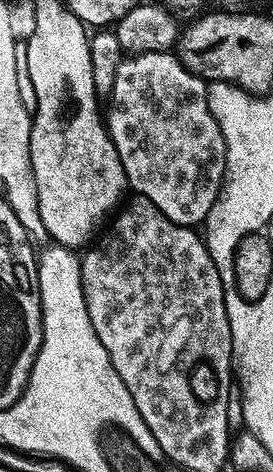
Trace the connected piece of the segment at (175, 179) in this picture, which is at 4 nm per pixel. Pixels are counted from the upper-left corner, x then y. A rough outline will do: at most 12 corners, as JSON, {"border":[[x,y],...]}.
{"border":[[124,57],[105,110],[127,185],[206,223],[227,167],[208,83]]}

